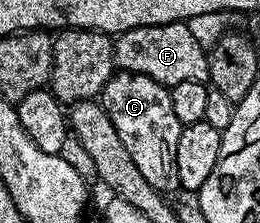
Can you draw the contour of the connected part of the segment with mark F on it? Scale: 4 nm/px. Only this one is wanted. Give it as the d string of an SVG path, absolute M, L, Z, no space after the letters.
M186 21L134 27L120 33L114 41L115 65L120 71L145 74L168 88L187 80L208 81L206 49L190 33Z

